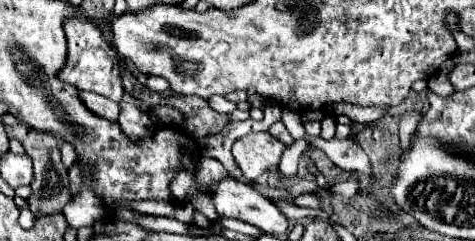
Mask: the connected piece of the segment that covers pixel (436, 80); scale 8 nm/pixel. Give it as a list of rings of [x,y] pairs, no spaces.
[[[441,71],[435,73],[427,83],[429,83],[429,89],[435,89],[435,93],[437,93],[439,97],[449,97],[449,95],[455,93],[449,77],[447,77],[445,73],[441,73]]]

